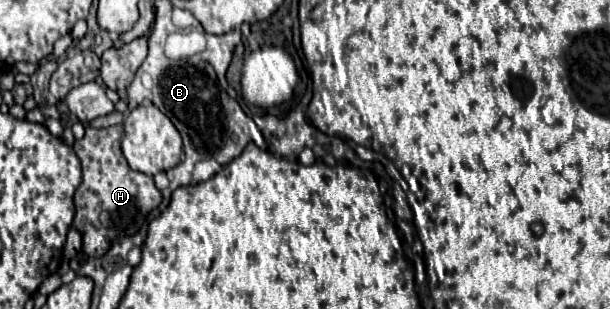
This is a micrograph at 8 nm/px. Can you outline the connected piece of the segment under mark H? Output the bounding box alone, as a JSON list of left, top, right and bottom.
[72,124,162,257]

